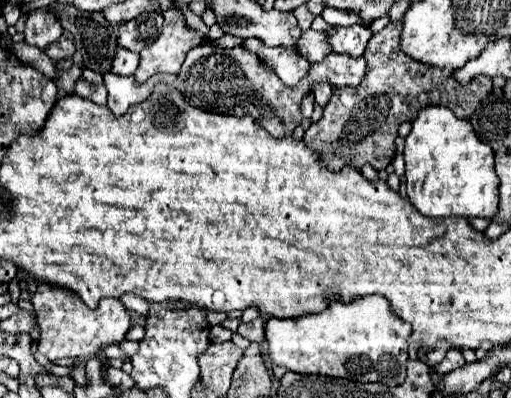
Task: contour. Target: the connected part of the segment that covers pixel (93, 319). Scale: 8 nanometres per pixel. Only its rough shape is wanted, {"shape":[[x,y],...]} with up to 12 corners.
{"shape":[[38,283],[30,301],[38,351],[50,361],[122,343],[130,313],[118,299],[88,309]]}

